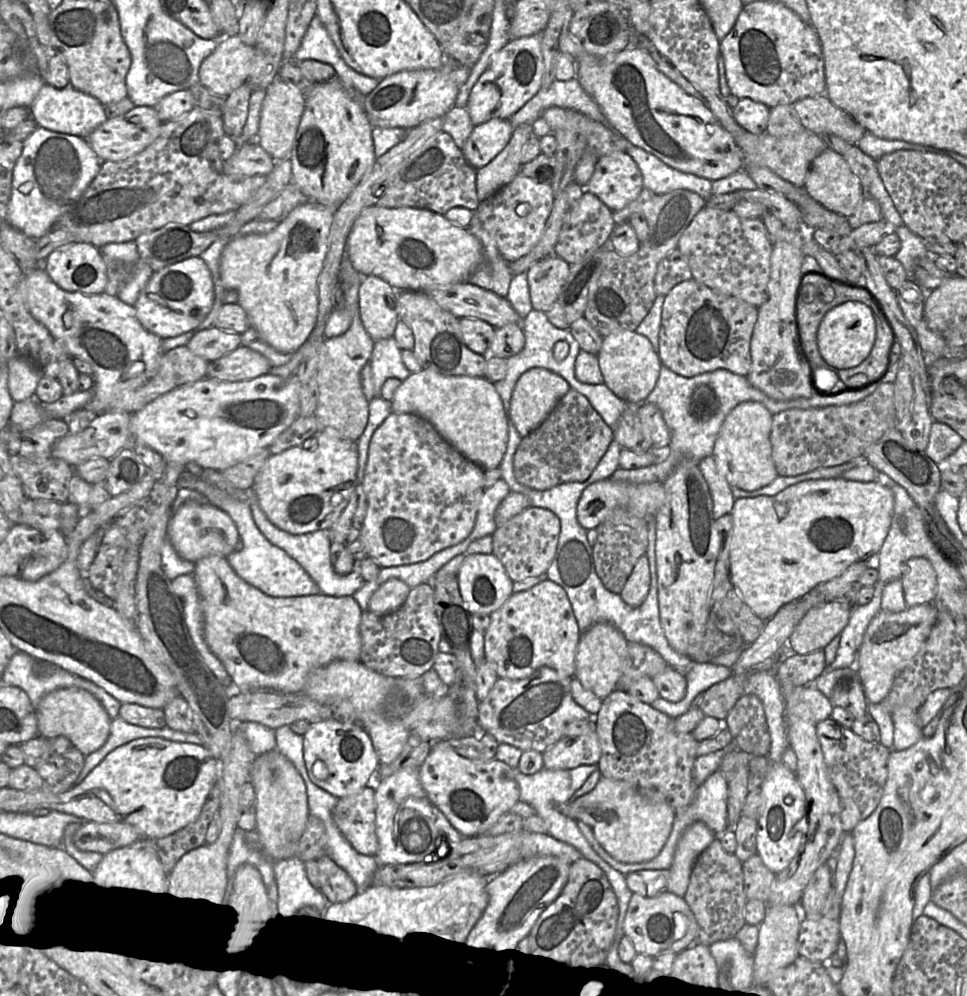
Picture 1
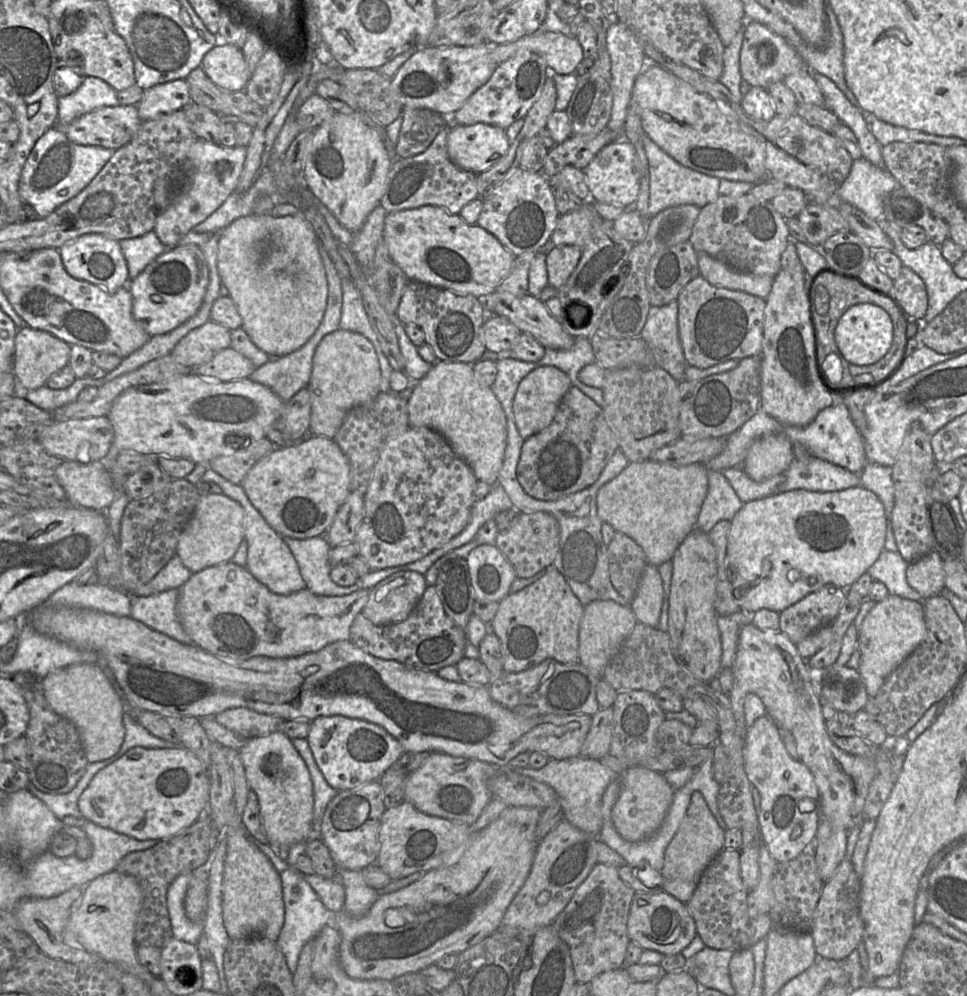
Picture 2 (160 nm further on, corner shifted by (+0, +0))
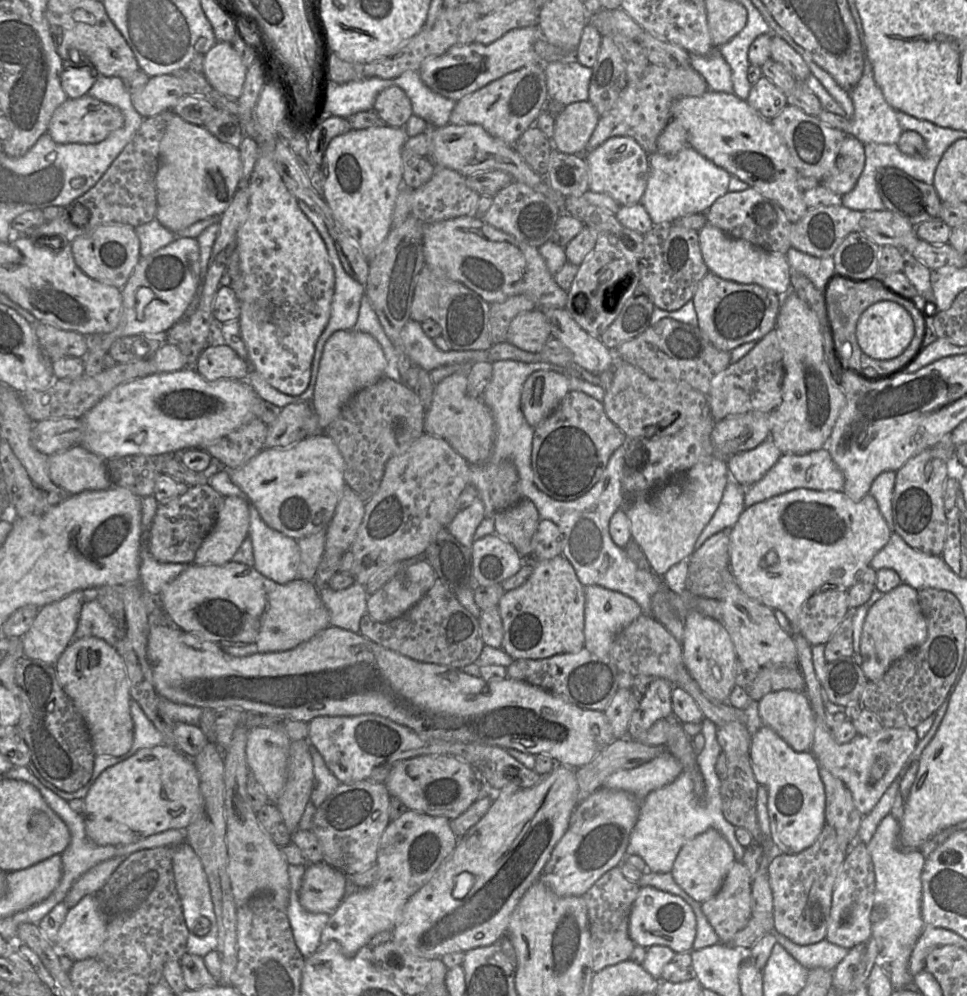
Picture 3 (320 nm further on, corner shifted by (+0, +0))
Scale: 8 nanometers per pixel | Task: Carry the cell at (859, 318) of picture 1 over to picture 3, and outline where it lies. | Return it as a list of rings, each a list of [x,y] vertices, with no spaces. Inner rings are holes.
[[[879,301],[870,305],[860,316],[856,326],[856,339],[862,352],[876,360],[889,360],[899,356],[910,344],[915,333],[913,319],[901,305],[892,301]]]

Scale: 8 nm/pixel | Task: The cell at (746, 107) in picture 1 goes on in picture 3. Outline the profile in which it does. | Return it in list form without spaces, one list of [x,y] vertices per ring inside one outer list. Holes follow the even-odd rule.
[[[765,76],[752,85],[746,101],[761,117],[768,120],[776,117],[788,104],[787,95]]]

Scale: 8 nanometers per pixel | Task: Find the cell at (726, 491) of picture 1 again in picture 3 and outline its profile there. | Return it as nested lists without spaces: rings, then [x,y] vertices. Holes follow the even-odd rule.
[[[732,480],[727,482],[715,513],[695,542],[694,551],[712,535],[733,527],[745,508],[744,496],[742,486]]]

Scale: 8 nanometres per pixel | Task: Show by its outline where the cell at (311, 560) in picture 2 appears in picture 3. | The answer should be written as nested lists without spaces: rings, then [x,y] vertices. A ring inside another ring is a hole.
[[[354,583],[343,590],[333,590],[329,586],[319,589],[319,596],[326,606],[329,613],[329,623],[331,626],[348,630],[353,633],[359,633],[359,622],[361,617],[367,612],[368,594],[365,586]]]

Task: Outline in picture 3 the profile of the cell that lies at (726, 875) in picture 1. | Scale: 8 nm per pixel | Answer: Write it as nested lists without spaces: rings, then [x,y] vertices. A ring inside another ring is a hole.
[[[735,860],[719,892],[701,903],[704,915],[724,945],[730,945],[752,914],[751,882],[746,866]]]

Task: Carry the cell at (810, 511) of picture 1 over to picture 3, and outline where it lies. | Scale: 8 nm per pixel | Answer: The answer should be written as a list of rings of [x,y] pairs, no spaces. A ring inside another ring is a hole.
[[[798,488],[786,493],[771,497],[765,501],[753,504],[750,507],[744,508],[737,522],[730,529],[730,570],[739,588],[748,597],[758,601],[759,603],[773,609],[782,611],[792,626],[792,636],[795,641],[798,666],[805,681],[805,694],[807,695],[815,716],[826,717],[828,713],[825,708],[826,697],[823,692],[822,685],[818,680],[813,661],[812,661],[812,646],[809,642],[798,632],[798,617],[803,603],[816,593],[822,585],[828,583],[835,583],[841,585],[845,590],[852,587],[861,577],[865,569],[870,564],[874,555],[880,551],[888,542],[891,536],[886,521],[884,520],[875,498],[871,494],[865,495],[859,501],[853,501],[844,491],[818,491],[806,488]]]

